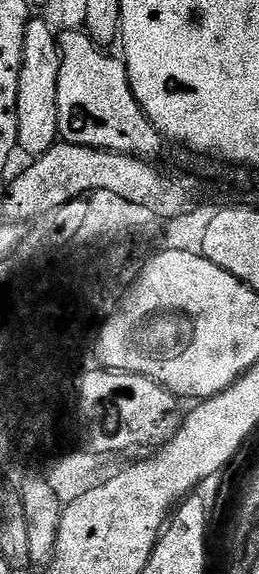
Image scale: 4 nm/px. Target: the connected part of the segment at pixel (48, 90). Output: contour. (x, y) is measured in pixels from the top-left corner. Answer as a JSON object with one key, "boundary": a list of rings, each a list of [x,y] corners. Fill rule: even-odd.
{"boundary":[[[42,17],[29,19],[24,42],[24,68],[18,85],[18,147],[29,157],[46,153],[60,139],[61,58],[57,32]]]}

